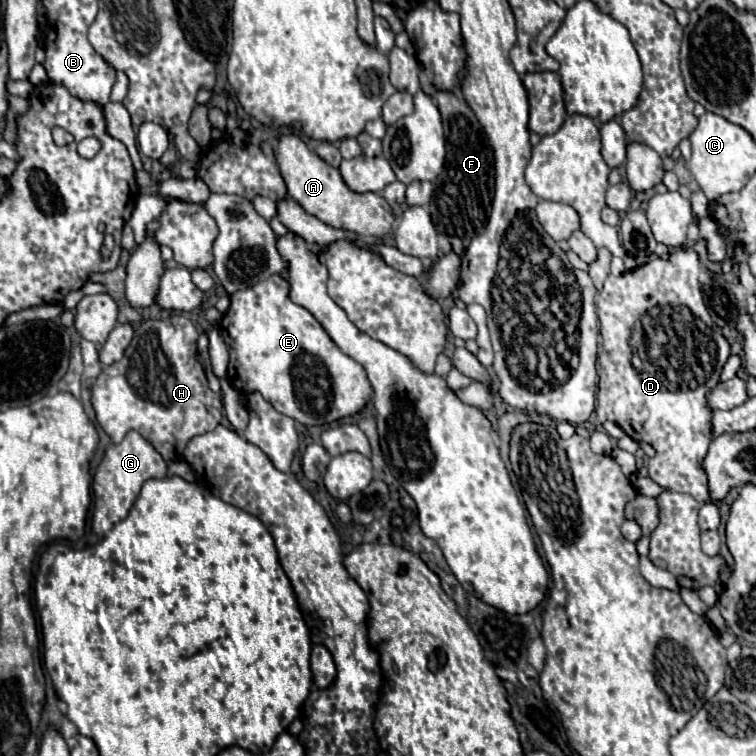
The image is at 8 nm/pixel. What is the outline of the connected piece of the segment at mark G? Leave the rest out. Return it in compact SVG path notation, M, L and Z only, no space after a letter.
M132 430L126 434L126 438L120 444L110 444L106 448L100 466L94 472L94 482L92 482L92 490L94 490L92 530L98 534L98 538L103 539L106 531L128 516L128 510L132 508L146 480L164 478L164 476L166 476L164 458L138 432Z

